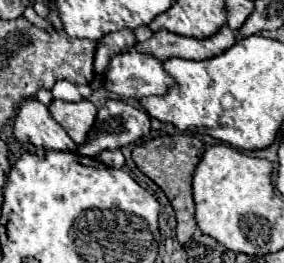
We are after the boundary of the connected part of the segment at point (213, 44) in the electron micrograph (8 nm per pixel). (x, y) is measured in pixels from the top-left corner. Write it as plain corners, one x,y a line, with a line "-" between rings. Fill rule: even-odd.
222,26
216,34
208,38
188,38
180,36
168,30
154,32
152,38
138,42
136,40
136,50
144,52
148,56
156,56
158,60
168,60
168,58
188,58
188,60
206,60
212,58
226,48
230,48
236,42
234,32
228,26

